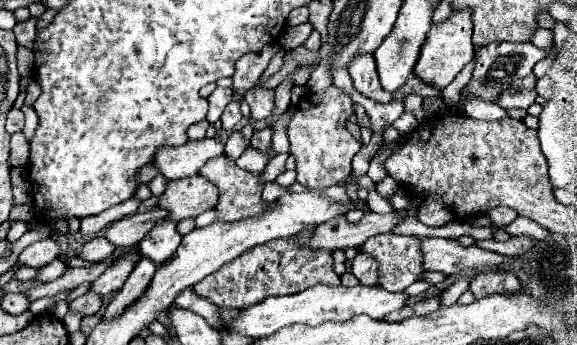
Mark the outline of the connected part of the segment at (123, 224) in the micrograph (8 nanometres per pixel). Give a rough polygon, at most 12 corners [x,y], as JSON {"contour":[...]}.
{"contour":[[163,208],[137,212],[105,228],[113,246],[139,244]]}

